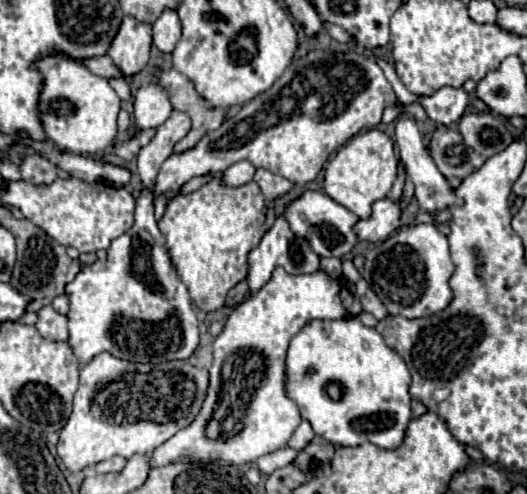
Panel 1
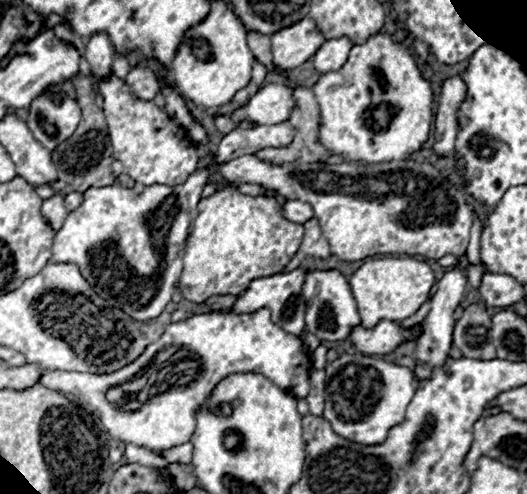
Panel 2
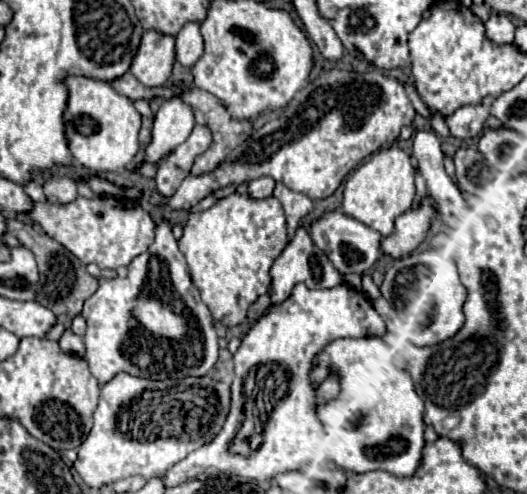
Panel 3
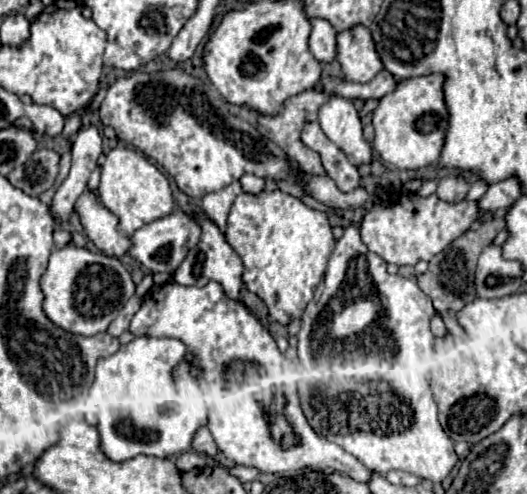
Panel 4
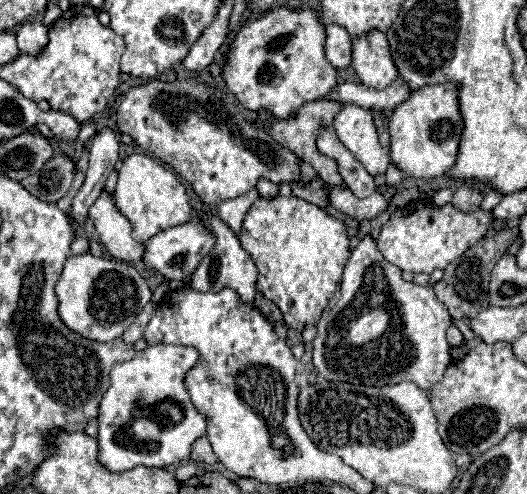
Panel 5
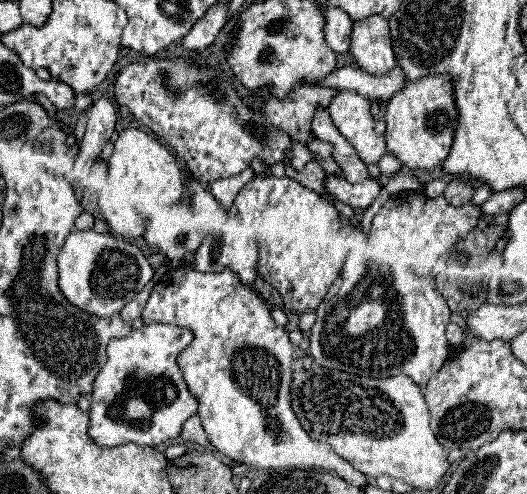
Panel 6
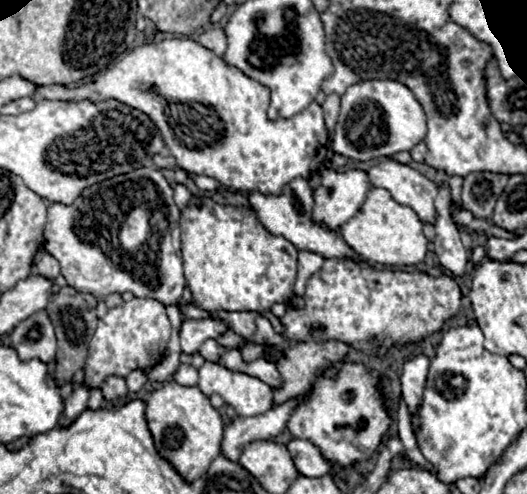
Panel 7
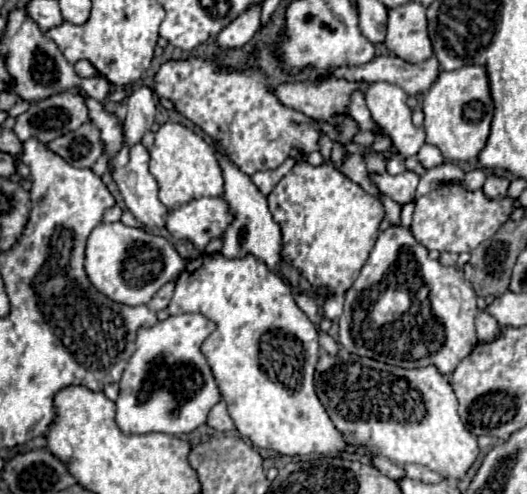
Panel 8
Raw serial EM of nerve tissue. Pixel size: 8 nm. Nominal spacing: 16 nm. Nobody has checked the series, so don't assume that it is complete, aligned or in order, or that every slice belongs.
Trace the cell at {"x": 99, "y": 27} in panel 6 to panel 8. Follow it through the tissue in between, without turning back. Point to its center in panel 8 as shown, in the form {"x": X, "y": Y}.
{"x": 120, "y": 41}

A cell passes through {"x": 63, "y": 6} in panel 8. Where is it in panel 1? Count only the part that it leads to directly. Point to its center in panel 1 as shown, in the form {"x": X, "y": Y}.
{"x": 480, "y": 10}

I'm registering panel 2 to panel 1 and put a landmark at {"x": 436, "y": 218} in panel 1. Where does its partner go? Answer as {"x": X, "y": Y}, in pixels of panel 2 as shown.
{"x": 420, "y": 371}

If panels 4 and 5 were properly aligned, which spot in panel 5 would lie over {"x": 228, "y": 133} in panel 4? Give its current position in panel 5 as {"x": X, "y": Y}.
{"x": 245, "y": 140}

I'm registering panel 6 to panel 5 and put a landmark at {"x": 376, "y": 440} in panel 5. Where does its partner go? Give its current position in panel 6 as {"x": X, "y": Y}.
{"x": 368, "y": 430}

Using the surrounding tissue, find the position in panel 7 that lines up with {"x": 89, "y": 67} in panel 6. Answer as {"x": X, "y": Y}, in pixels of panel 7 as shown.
{"x": 490, "y": 288}

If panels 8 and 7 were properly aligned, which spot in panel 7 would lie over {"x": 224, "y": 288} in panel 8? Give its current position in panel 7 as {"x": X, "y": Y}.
{"x": 284, "y": 151}

